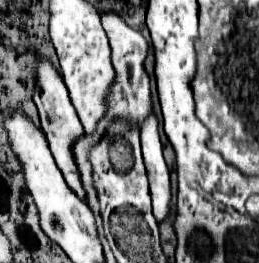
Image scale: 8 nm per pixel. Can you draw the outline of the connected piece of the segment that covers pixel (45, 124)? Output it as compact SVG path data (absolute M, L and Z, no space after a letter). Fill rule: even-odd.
M41 60L37 64L37 74L39 74L39 94L33 96L37 108L39 108L39 116L41 116L41 128L47 136L47 142L49 142L49 148L51 148L51 154L65 178L65 182L69 184L69 188L87 204L87 194L83 190L83 182L81 182L81 174L79 174L79 168L75 164L75 156L73 156L73 144L85 136L85 130L77 118L77 112L69 100L69 92L63 84L63 78L57 74L57 70L47 62L47 60Z

